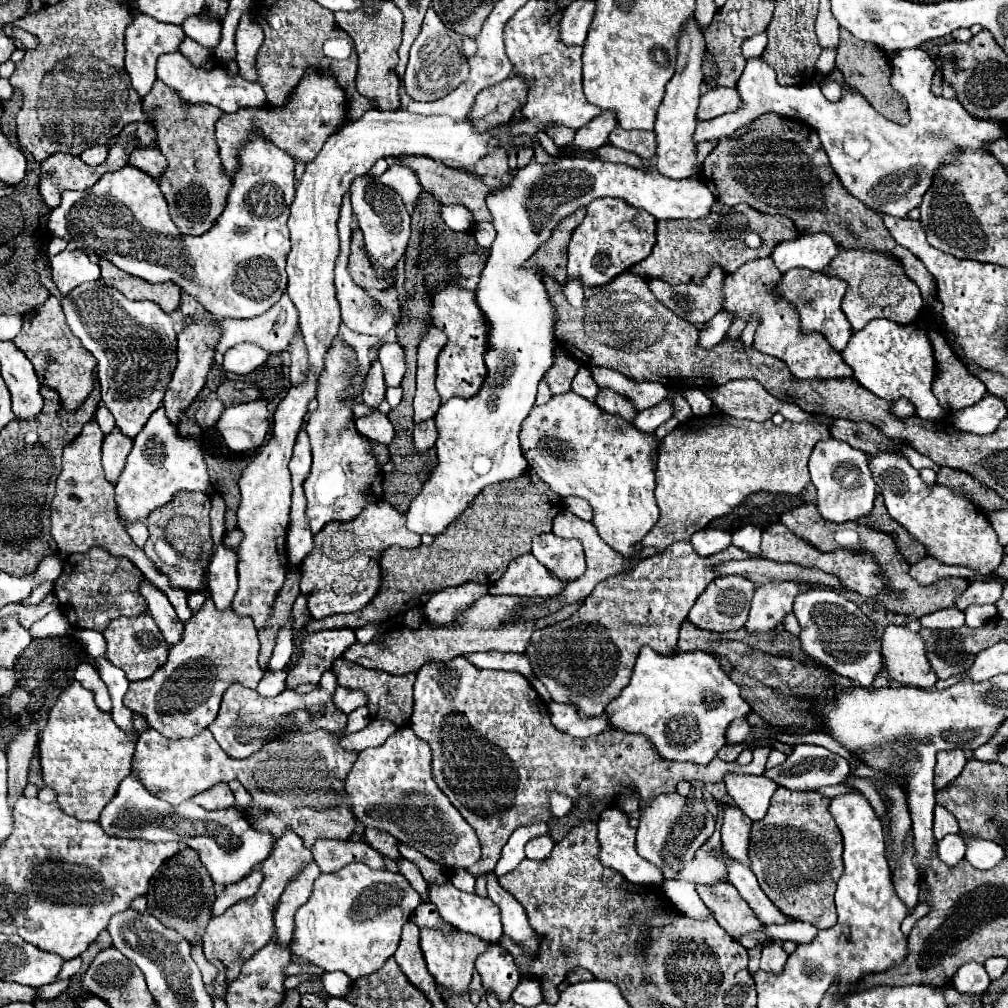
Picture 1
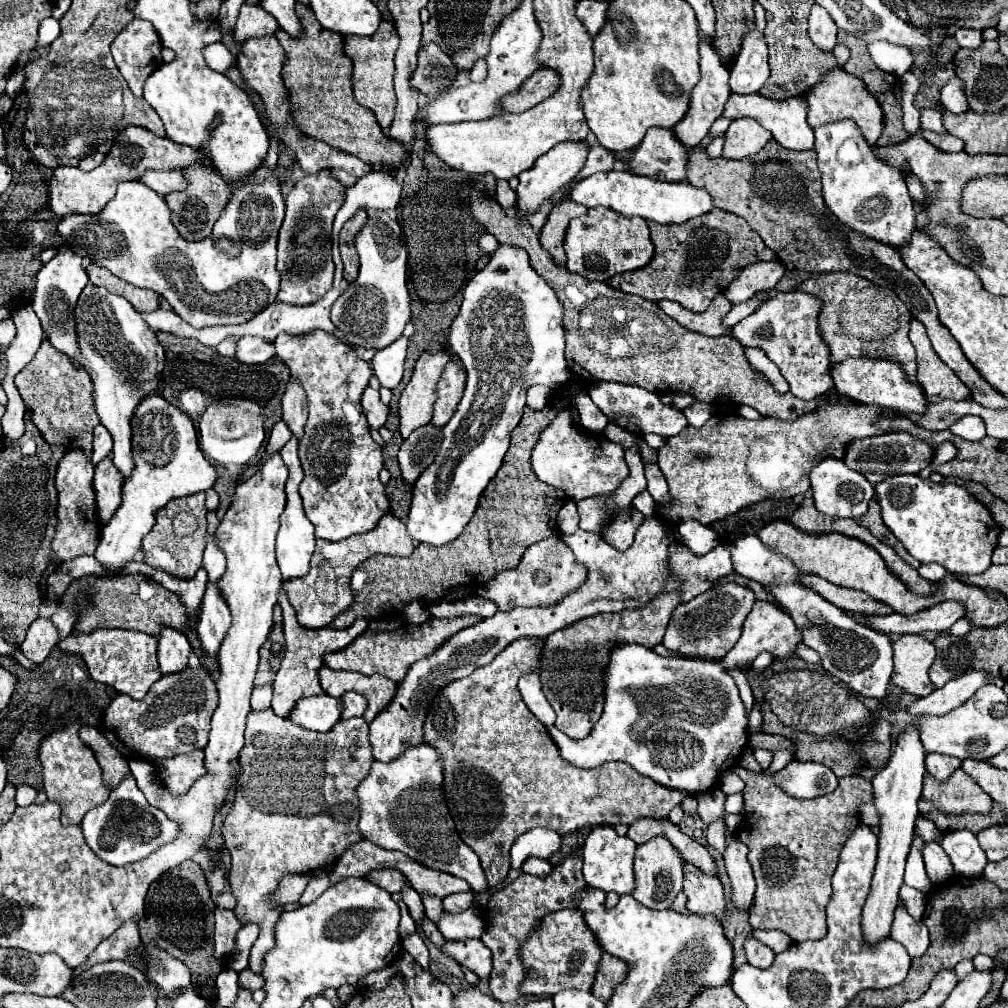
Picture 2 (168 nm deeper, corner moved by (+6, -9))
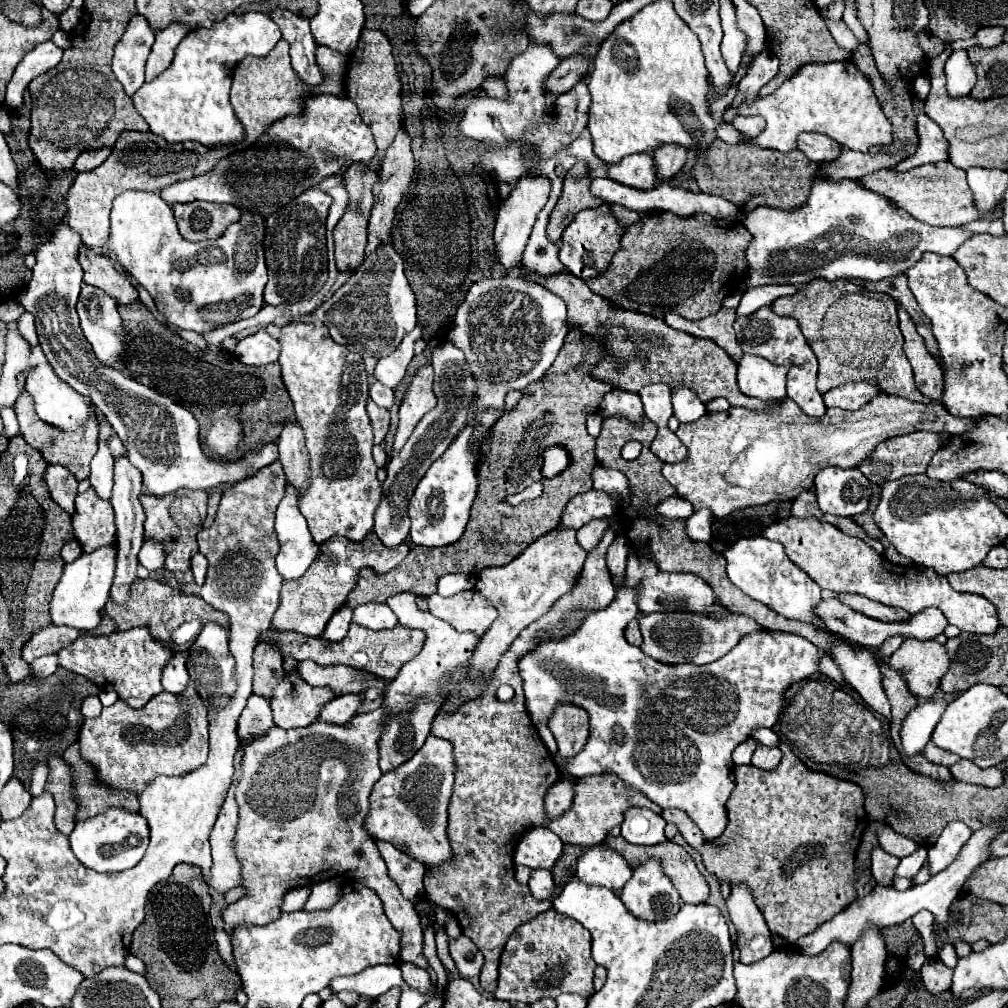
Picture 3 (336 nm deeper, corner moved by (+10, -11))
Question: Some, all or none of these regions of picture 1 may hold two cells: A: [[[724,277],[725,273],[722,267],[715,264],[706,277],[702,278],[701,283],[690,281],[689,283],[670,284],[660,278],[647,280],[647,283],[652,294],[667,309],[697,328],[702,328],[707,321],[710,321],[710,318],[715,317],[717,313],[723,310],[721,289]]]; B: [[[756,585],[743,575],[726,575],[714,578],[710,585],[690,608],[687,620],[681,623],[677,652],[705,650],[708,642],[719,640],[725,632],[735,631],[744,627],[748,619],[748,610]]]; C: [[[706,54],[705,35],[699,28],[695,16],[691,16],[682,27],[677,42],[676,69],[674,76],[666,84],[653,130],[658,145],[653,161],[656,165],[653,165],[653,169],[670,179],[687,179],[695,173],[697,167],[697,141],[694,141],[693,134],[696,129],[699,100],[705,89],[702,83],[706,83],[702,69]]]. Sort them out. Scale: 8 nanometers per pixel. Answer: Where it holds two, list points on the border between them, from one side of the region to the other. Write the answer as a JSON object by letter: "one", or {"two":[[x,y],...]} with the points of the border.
{"A":"one","B":{"two":[[687,620],[704,628],[720,635]]},"C":"one"}

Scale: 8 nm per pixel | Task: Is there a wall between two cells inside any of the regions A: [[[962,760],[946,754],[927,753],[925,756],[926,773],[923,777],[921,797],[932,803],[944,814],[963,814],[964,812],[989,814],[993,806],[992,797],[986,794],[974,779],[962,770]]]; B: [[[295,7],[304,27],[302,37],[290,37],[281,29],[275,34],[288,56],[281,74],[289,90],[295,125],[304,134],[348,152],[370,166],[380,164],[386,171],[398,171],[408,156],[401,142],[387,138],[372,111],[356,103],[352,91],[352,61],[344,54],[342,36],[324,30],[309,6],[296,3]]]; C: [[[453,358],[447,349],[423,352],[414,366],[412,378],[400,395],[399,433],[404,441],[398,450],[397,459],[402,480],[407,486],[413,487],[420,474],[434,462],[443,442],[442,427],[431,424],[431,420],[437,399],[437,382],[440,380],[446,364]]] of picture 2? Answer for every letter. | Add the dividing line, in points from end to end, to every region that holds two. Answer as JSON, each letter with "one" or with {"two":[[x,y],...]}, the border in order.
{"A":{"two":[[961,767],[956,769],[945,780],[938,780],[927,770]]},"B":"one","C":{"two":[[430,423],[417,427],[405,440]]}}

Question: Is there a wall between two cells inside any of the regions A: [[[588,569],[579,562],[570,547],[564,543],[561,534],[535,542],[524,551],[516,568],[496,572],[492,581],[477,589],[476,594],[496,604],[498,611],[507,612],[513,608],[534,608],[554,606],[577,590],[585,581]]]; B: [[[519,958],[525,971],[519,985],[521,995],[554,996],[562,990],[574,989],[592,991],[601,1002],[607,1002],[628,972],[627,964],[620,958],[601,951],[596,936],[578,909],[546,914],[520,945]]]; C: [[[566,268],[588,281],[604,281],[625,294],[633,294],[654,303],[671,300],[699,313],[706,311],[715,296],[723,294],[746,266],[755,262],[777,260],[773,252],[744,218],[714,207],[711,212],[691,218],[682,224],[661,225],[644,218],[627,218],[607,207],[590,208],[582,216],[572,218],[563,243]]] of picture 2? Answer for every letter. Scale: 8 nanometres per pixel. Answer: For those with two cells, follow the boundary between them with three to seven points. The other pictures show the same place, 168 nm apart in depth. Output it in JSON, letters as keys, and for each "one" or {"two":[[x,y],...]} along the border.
{"A":"one","B":{"two":[[601,951],[597,971],[591,990]]},"C":{"two":[[647,221],[649,239],[653,246],[651,258],[642,267],[616,273],[606,282]]}}

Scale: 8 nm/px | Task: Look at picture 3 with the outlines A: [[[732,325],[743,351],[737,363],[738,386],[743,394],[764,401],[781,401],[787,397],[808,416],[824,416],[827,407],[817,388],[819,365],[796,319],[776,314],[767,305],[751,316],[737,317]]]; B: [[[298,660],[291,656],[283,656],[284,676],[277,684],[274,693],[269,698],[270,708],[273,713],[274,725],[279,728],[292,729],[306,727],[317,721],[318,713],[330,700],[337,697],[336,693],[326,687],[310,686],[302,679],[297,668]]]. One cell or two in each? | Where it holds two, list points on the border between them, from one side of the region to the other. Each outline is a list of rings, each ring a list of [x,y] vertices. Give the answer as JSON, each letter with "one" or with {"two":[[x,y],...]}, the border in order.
{"A":{"two":[[743,353],[760,355],[773,363],[783,365],[786,368],[787,396]]},"B":"one"}

